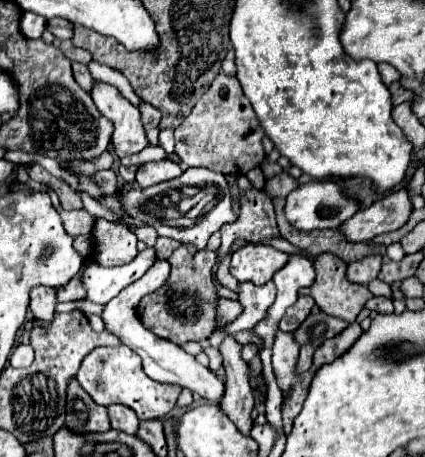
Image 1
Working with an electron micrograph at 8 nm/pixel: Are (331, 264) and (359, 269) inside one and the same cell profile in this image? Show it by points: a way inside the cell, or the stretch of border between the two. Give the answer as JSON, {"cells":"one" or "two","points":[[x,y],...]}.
{"cells":"two","points":[[348,263],[348,280],[351,280],[352,282],[361,285],[367,285]]}

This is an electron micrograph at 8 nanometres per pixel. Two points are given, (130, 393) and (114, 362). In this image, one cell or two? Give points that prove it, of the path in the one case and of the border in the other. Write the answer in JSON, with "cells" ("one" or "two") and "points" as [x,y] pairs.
{"cells":"one","points":[[122,378]]}

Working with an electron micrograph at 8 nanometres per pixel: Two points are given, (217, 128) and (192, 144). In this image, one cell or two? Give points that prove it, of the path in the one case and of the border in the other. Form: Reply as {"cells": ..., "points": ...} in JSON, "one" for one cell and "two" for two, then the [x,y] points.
{"cells":"one","points":[[206,131]]}

